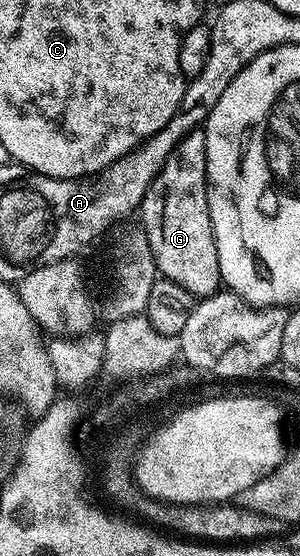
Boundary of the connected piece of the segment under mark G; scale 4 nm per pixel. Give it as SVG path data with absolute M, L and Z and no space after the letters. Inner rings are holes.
M203 130L188 131L176 142L176 147L162 165L154 181L150 181L150 189L146 189L144 200L140 202L138 216L139 226L148 238L152 255L156 259L156 270L163 278L177 283L194 297L215 295L221 290L220 266L218 265L218 249L214 241L214 229L210 221L208 208L208 174L206 173L206 141Z

